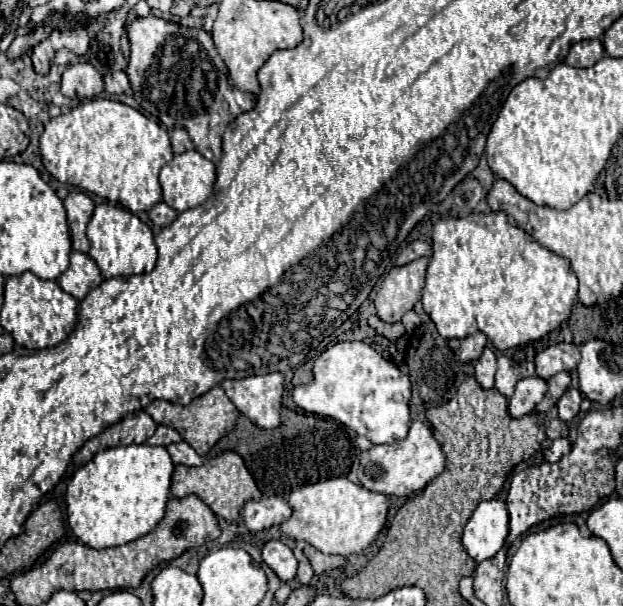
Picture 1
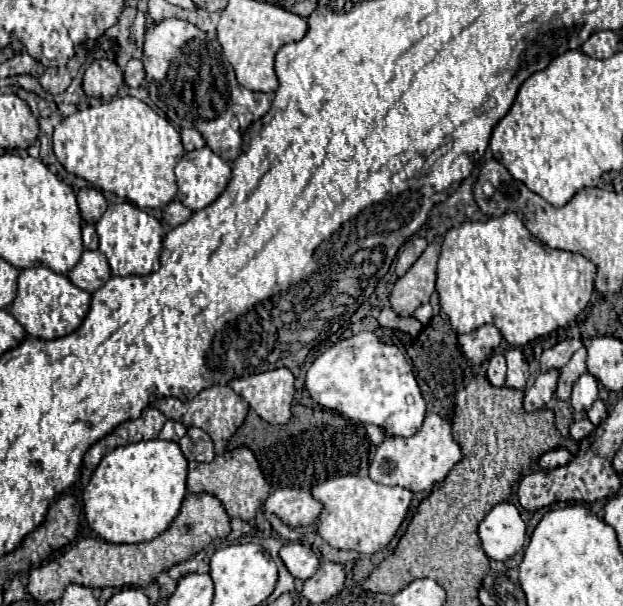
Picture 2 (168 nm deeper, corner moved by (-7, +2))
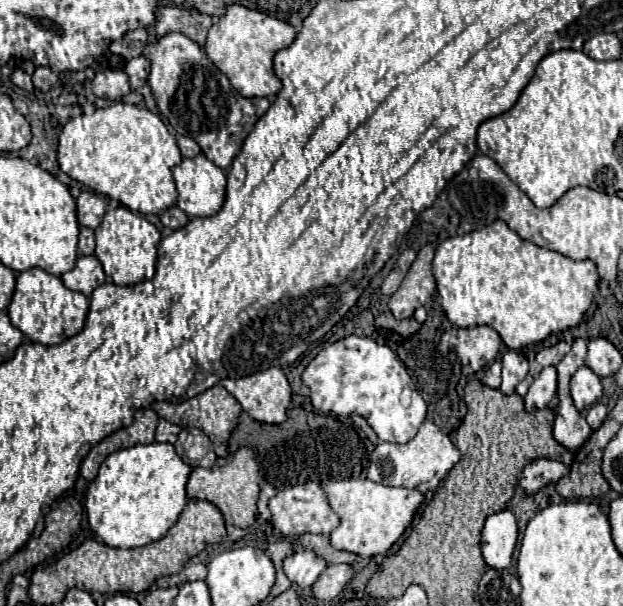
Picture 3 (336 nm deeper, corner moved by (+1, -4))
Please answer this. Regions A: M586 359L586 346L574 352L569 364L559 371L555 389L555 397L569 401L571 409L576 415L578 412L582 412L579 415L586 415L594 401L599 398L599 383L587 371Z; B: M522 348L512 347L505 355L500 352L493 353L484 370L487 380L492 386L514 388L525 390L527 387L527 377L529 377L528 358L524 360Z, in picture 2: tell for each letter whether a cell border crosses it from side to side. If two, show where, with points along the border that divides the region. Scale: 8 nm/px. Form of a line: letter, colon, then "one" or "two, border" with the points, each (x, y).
A: two, border (586, 370), (572, 385), (569, 401)
B: two, border (505, 355), (506, 370), (505, 385)

